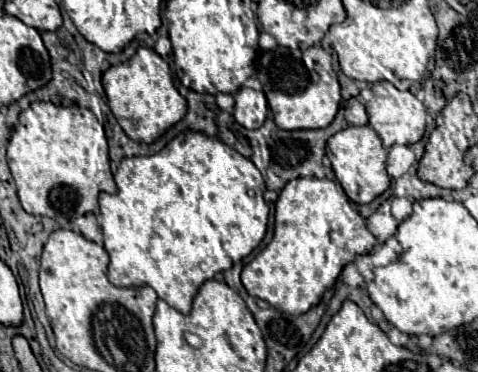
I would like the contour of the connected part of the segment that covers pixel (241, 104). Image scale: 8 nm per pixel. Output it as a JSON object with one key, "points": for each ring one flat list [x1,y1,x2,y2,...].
{"points":[[242,87,236,93,236,105,234,105,234,119,246,127,246,129,258,129,264,125,268,115,268,101,262,91,254,91,248,87]]}

